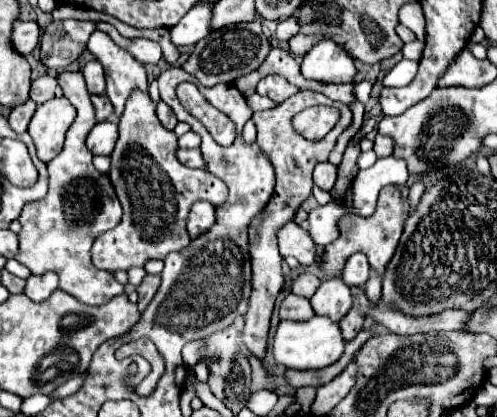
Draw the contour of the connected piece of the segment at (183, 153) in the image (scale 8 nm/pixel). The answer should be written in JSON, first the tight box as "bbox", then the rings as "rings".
{"bbox":[177,148,207,168],"rings":[[[179,148],[177,158],[179,158],[185,166],[191,166],[191,168],[207,168],[207,162],[203,160],[203,154],[201,154],[199,148],[197,148],[197,150],[183,150],[183,148]]]}

